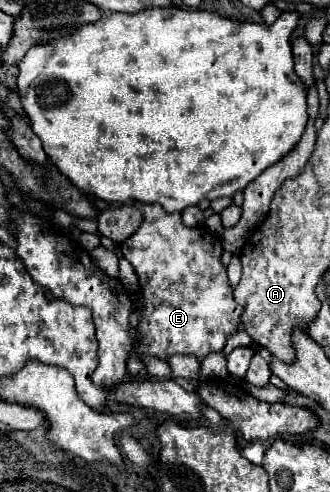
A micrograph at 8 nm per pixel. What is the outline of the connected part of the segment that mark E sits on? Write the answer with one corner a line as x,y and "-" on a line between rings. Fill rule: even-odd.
135,202
145,214
141,228
123,242
123,256
133,264
141,294
145,298
145,304
141,308
141,322
139,322
139,336
137,344
133,348
133,354
129,356
127,368
131,376
143,376
145,368
141,364
141,354
151,354
155,358
167,360
173,354
195,354
199,360
203,360
207,354
223,350
227,338
239,330
241,326
241,314
243,308
235,304
233,288
227,282
227,270
221,264
223,247
221,238
213,236
205,228
189,228
183,224
181,214
173,212
167,214
159,204
139,204

